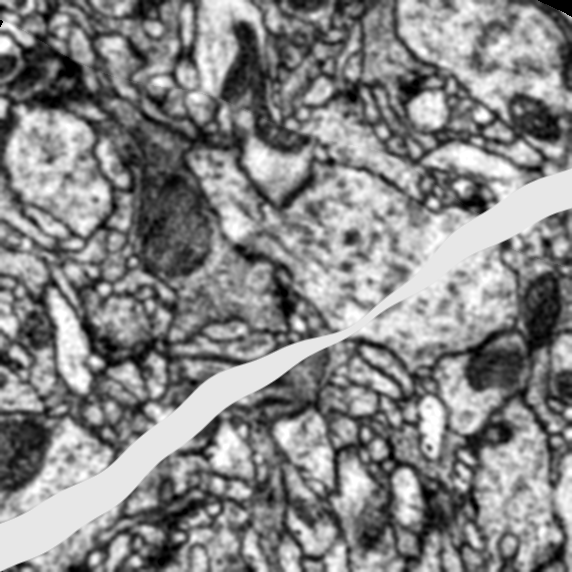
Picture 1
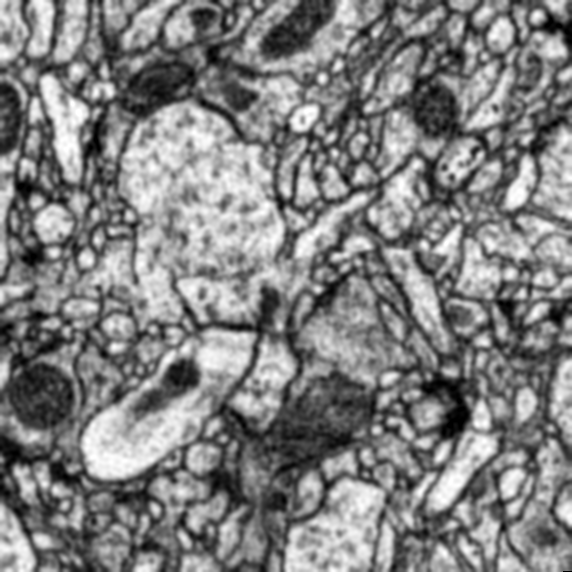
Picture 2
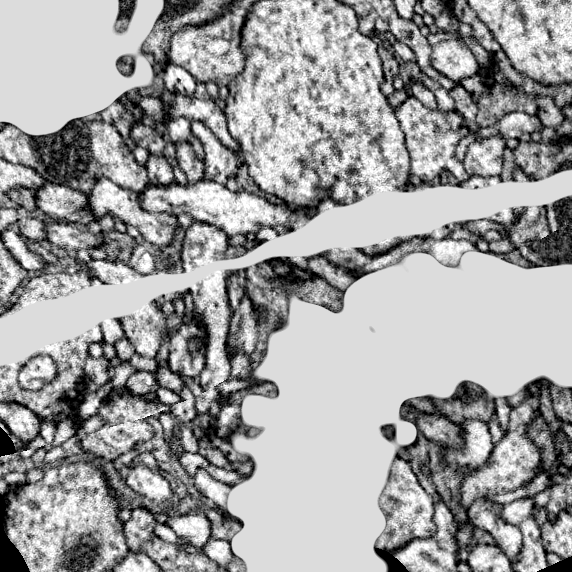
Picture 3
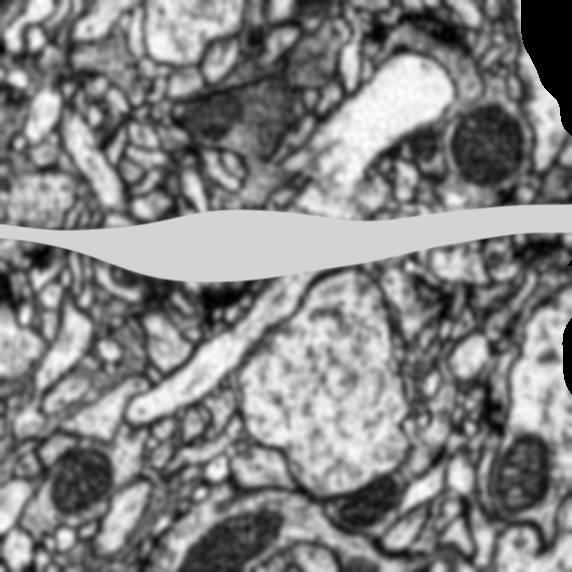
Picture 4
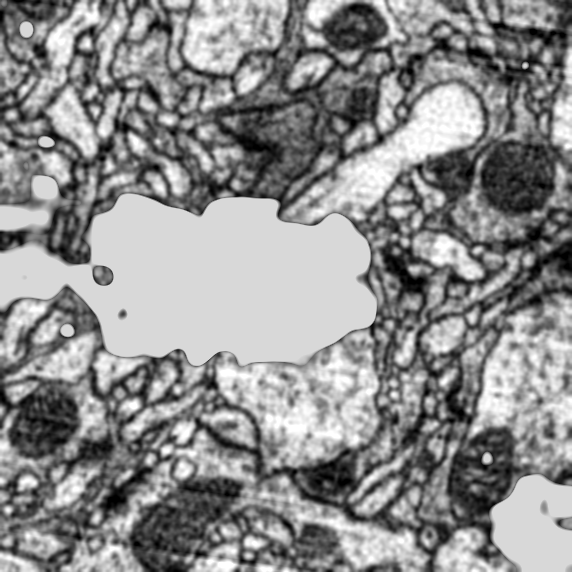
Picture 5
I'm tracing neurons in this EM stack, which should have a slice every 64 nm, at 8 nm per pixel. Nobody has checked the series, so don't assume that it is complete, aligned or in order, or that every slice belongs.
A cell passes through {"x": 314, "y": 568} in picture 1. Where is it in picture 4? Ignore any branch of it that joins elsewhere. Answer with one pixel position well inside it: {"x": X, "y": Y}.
{"x": 30, "y": 466}

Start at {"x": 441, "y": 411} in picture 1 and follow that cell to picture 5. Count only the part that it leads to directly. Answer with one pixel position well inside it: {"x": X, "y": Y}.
{"x": 183, "y": 431}

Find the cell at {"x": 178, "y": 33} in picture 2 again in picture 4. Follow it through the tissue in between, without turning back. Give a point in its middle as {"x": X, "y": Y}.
{"x": 317, "y": 562}

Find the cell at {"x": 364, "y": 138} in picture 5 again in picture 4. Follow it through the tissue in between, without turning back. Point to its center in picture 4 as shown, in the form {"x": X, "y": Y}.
{"x": 332, "y": 93}

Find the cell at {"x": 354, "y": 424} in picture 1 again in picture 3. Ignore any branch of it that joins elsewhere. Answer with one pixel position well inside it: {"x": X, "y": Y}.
{"x": 160, "y": 170}

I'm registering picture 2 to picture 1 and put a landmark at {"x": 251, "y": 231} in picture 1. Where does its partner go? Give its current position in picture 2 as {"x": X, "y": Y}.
{"x": 288, "y": 347}

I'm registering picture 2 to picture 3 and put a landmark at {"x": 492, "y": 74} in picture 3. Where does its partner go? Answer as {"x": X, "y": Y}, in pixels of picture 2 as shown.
{"x": 30, "y": 258}

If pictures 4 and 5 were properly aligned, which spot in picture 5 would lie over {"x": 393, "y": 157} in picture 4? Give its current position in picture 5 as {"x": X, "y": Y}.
{"x": 422, "y": 183}

